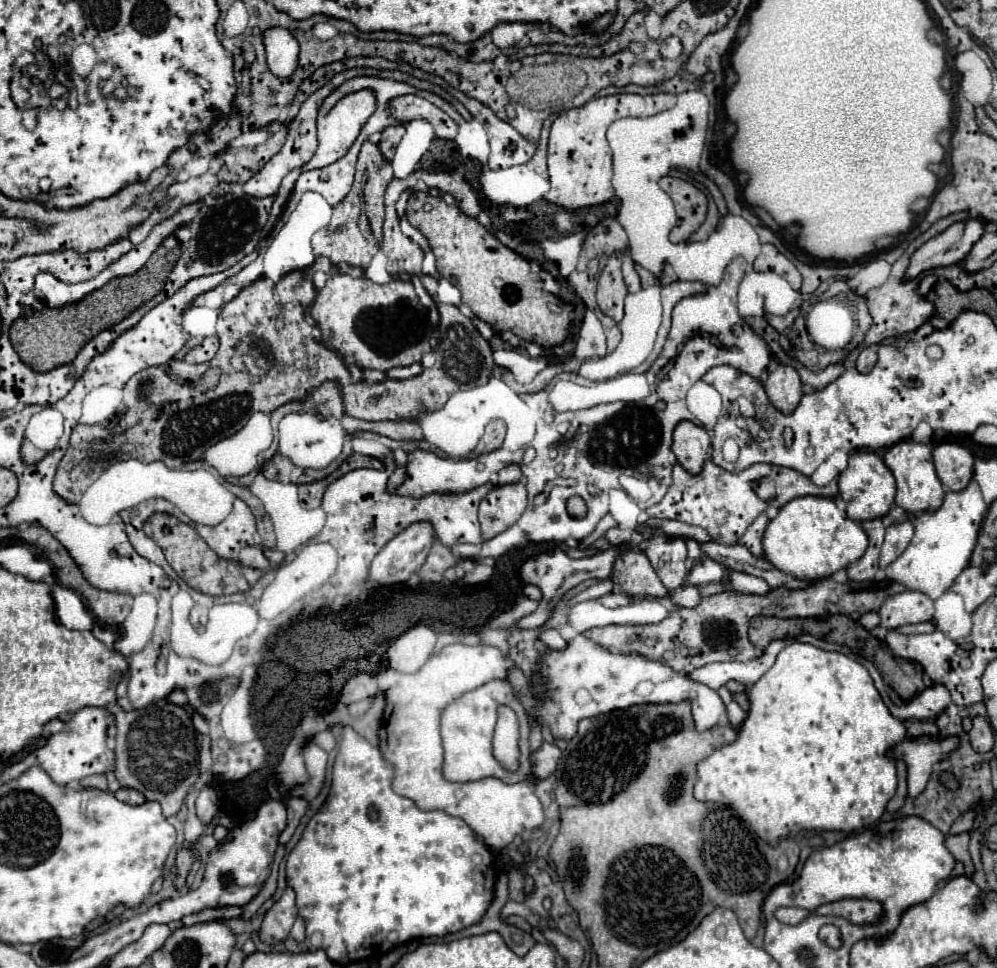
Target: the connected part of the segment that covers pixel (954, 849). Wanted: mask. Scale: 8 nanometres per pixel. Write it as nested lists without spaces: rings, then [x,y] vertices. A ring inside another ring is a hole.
[[[968,833],[950,835],[950,837],[946,837],[946,847],[952,853],[952,857],[964,865],[964,873],[972,875],[974,873],[974,865],[972,865],[970,853],[968,853],[968,841],[970,841]]]

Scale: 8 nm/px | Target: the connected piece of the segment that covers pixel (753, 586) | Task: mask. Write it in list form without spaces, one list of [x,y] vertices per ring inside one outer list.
[[[730,571],[726,579],[730,583],[730,589],[734,589],[734,593],[754,593],[754,595],[770,593],[770,585],[766,581],[762,581],[760,577],[748,575],[748,573]]]

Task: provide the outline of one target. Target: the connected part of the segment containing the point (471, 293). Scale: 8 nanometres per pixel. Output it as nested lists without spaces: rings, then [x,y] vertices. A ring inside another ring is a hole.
[[[416,191],[408,199],[406,217],[408,217],[410,225],[416,227],[428,239],[428,245],[430,245],[432,253],[436,255],[438,273],[442,277],[450,279],[460,289],[462,303],[468,305],[478,319],[482,319],[488,325],[492,325],[492,329],[496,333],[514,331],[520,339],[538,343],[540,347],[554,347],[554,345],[564,343],[564,339],[568,337],[568,329],[570,329],[570,313],[572,313],[572,309],[564,301],[560,301],[558,297],[554,297],[552,293],[546,293],[542,289],[542,281],[530,271],[530,265],[528,265],[528,261],[524,257],[520,257],[518,253],[510,251],[508,247],[504,247],[476,219],[464,215],[458,209],[458,205],[448,205],[444,199],[432,197],[430,193]]]

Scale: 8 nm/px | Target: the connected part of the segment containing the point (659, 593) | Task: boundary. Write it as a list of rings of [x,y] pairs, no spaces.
[[[626,551],[618,557],[612,573],[612,581],[630,597],[664,597],[668,589],[654,573],[648,557],[642,551]]]

